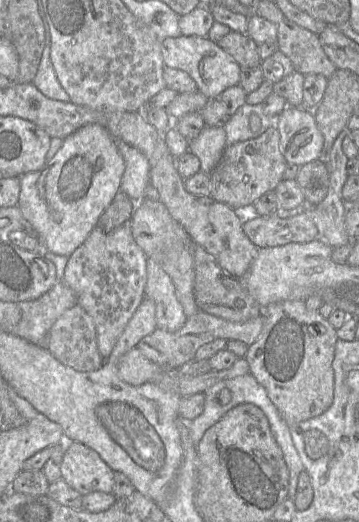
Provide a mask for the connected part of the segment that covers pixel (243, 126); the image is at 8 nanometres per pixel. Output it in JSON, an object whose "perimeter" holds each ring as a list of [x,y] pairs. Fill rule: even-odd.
{"perimeter":[[[262,103],[257,105],[243,104],[223,126],[226,132],[226,147],[239,141],[259,137],[270,127],[277,126],[277,117],[266,115],[263,112]],[[252,115],[257,115],[261,120],[261,126],[258,131],[250,129],[250,117]]]}

